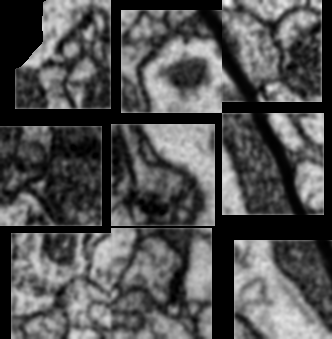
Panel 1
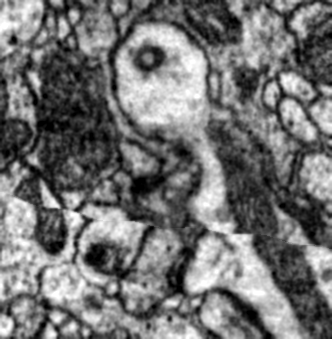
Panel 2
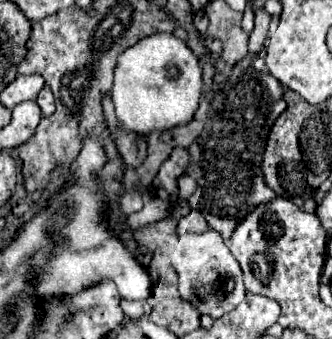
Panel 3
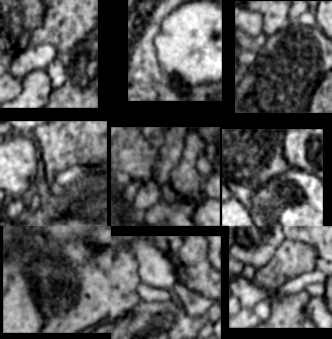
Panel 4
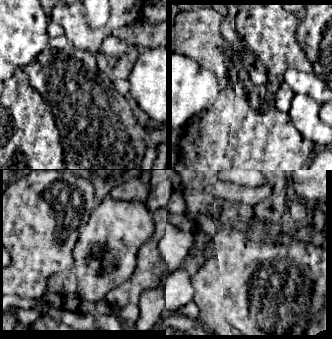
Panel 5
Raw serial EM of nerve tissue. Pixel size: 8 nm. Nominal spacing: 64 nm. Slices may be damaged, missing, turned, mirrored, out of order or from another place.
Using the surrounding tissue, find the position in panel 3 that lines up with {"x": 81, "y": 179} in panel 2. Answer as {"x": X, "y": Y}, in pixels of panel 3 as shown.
{"x": 221, "y": 213}

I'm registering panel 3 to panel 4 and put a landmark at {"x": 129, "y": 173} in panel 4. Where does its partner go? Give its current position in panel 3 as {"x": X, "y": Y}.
{"x": 108, "y": 185}

